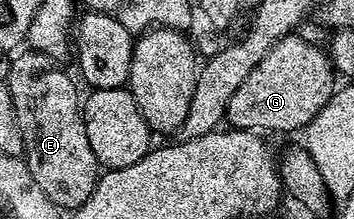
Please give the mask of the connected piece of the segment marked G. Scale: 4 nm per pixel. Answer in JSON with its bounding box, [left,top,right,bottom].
[227,33,335,133]

